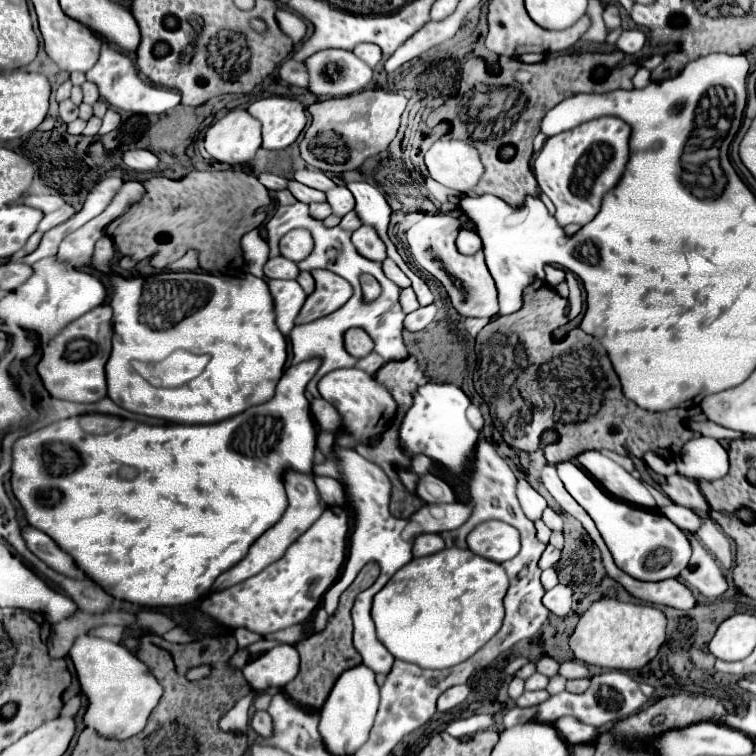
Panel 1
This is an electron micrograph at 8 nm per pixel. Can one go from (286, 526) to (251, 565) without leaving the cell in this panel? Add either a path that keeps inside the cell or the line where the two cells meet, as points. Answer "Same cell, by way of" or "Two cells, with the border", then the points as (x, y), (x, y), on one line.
Same cell, by way of (272, 552)

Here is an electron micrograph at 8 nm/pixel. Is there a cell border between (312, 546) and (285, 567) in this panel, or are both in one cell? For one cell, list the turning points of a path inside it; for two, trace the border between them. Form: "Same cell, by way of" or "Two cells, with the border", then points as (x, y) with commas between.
Same cell, by way of (298, 557)

